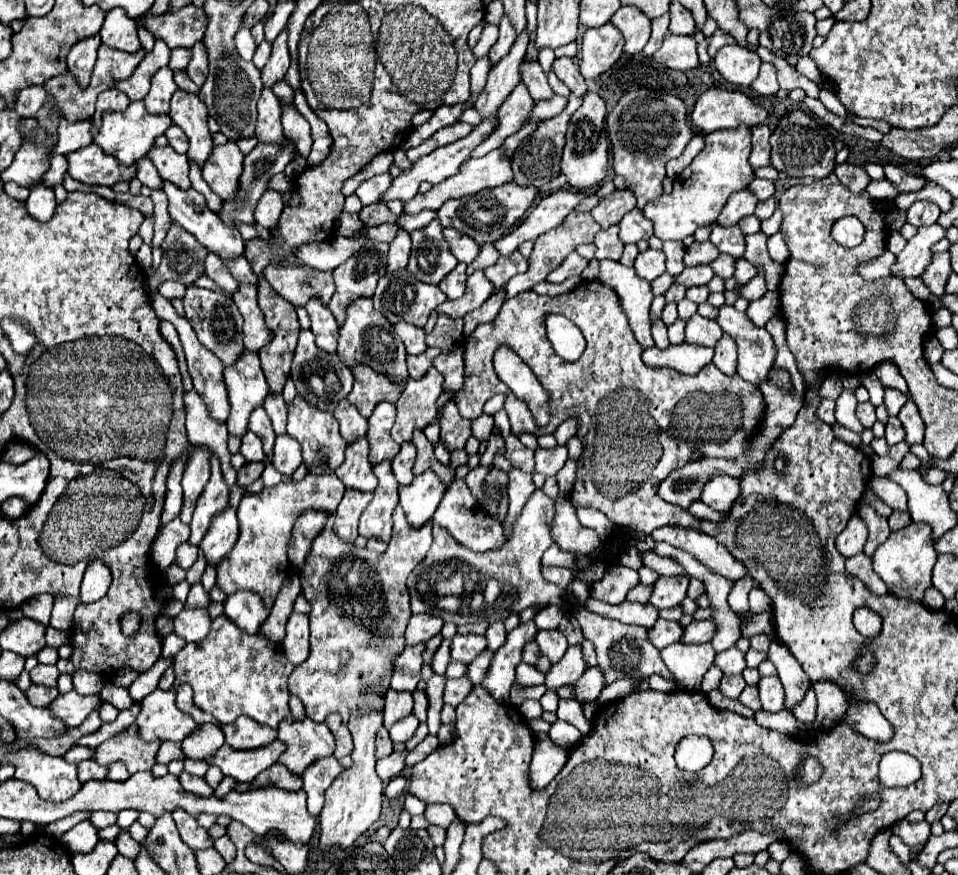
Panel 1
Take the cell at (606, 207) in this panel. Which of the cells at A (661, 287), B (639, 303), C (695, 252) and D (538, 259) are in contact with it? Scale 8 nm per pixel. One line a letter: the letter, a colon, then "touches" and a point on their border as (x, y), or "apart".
A: apart
B: apart
C: apart
D: touches (595, 220)

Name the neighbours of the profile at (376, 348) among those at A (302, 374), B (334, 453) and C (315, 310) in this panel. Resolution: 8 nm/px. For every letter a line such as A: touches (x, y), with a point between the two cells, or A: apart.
A: touches (342, 362)
B: apart
C: touches (337, 339)

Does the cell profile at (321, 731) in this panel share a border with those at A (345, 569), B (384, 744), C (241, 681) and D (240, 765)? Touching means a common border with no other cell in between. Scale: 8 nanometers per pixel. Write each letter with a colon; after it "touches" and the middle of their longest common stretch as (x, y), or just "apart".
A: touches (313, 719)
B: apart
C: touches (281, 720)
D: touches (285, 749)

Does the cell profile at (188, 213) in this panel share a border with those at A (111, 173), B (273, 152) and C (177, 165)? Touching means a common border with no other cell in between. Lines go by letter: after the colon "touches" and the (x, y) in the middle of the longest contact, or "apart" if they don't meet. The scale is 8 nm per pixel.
A: apart
B: touches (223, 221)
C: touches (175, 185)

